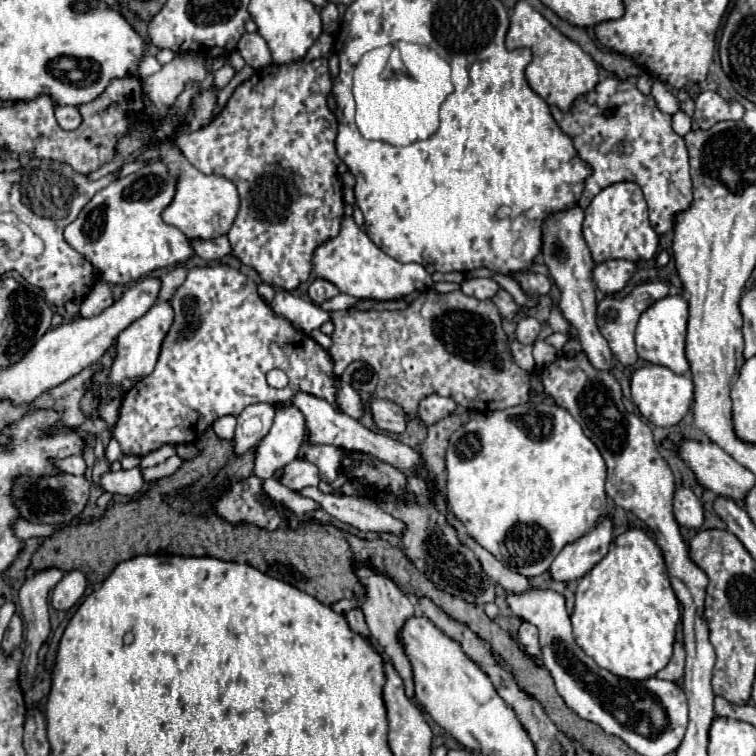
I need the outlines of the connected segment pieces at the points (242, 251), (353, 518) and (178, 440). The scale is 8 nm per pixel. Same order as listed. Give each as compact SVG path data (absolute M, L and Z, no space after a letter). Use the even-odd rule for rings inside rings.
M318 58L308 64L270 64L256 70L246 82L242 82L230 96L224 110L208 126L176 138L176 146L194 168L226 176L236 184L240 208L228 230L232 254L240 264L252 268L262 282L282 290L294 290L308 280L314 248L328 238L334 238L340 232L344 218L342 184L336 172L340 160L334 148L334 132L338 124L328 108L330 88L332 78L326 58Z
M312 486L300 490L300 494L314 498L316 502L322 504L322 508L330 516L360 532L390 532L390 534L402 536L402 532L406 530L404 522L384 512L372 498L322 494L318 488L312 488Z
M226 264L196 266L188 272L186 282L170 298L174 324L162 342L154 372L142 378L122 398L120 416L114 426L114 438L126 456L146 456L164 444L192 444L222 416L238 416L254 402L266 402L278 408L288 404L298 392L324 398L336 410L340 410L336 404L338 378L332 372L334 364L330 354L308 334L294 328L290 320L274 314L270 304L260 298L256 286L258 284L252 278ZM272 368L280 368L288 374L290 384L284 390L276 390L266 384L266 372Z

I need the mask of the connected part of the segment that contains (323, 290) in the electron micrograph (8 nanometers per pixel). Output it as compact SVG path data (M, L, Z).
M316 278L316 280L310 284L310 288L308 288L308 296L310 296L310 300L312 300L314 304L322 304L324 300L328 300L328 298L332 298L332 296L336 296L336 294L338 294L338 288L336 288L332 282L322 280L322 278Z

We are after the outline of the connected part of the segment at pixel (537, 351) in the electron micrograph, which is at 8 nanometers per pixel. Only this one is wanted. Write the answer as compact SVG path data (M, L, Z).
M538 340L538 342L534 344L532 354L534 354L534 362L536 362L536 366L546 366L546 364L552 364L562 352L556 350L556 348L552 348L552 346L546 344L544 340Z

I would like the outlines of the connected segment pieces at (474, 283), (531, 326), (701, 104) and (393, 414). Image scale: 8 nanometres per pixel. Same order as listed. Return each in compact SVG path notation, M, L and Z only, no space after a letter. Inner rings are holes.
M468 278L460 284L460 290L466 296L472 296L476 300L486 300L492 298L494 292L498 292L498 284L492 278Z
M522 318L516 326L516 338L518 342L522 344L534 344L536 342L536 336L540 332L540 322L536 318Z
M702 92L696 98L694 120L702 130L708 130L720 120L742 120L744 108L738 102L726 102L718 92Z
M374 398L370 408L372 408L374 422L376 422L378 428L388 430L388 432L396 432L396 434L406 430L406 416L404 416L404 410L398 404Z

